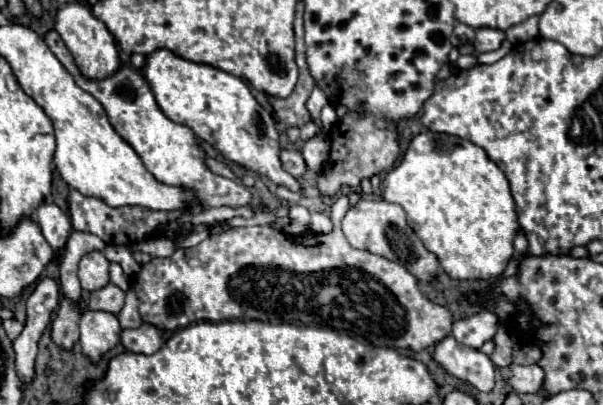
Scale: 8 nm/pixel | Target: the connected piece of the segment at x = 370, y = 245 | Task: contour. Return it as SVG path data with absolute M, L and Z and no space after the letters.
M360 198L356 206L352 206L344 220L342 220L342 232L352 248L368 250L372 254L384 256L392 262L400 262L416 280L422 282L434 282L438 274L438 258L424 248L420 238L414 234L414 230L406 222L406 212L398 204L390 204L386 200L370 200Z

